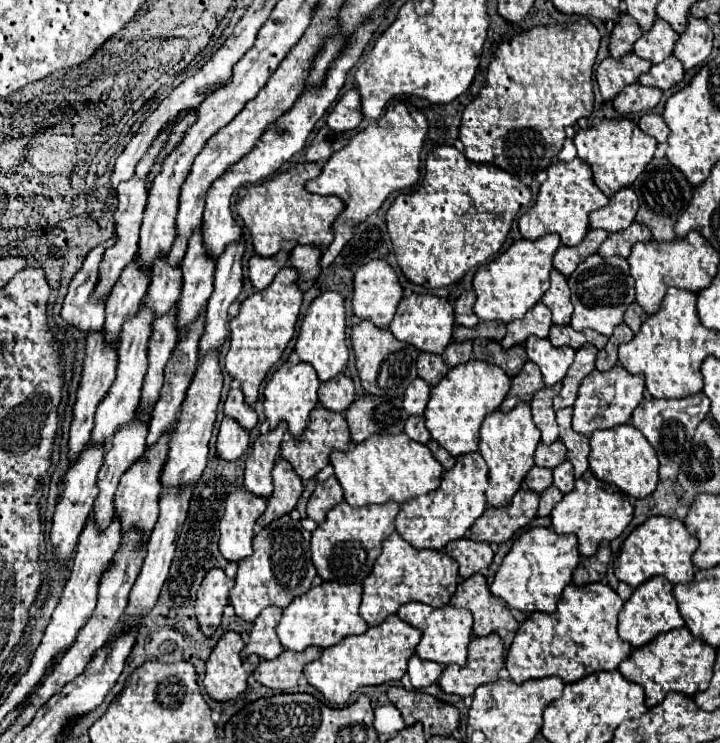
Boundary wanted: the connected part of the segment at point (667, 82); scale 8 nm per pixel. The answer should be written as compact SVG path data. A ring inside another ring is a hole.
M671 56L659 64L653 64L647 74L641 74L639 82L643 82L643 86L655 86L661 90L669 90L673 84L681 82L683 76L685 76L683 64L679 62L679 58Z

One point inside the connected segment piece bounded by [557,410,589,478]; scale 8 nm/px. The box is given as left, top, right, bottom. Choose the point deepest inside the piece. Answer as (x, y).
(578, 445)

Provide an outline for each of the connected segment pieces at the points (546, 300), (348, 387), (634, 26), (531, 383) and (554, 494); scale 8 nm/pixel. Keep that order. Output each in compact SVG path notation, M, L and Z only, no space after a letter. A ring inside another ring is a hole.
M551 270L551 286L543 294L541 302L553 312L553 324L569 324L573 314L569 286L567 286L567 278L557 270Z
M345 372L337 374L331 382L323 382L319 386L319 402L333 412L343 412L355 400L355 384L353 378Z
M621 14L609 38L609 52L613 58L621 58L633 50L633 44L641 38L639 24L629 16Z
M531 360L525 362L521 372L511 380L511 390L507 398L501 404L501 412L513 410L519 402L531 402L533 394L543 388L543 376L539 374L539 366L535 366Z
M549 486L543 494L541 494L541 502L539 502L539 516L549 516L551 514L551 510L553 510L553 506L559 502L563 498L563 494L561 494L561 490L559 488L555 488L555 486Z

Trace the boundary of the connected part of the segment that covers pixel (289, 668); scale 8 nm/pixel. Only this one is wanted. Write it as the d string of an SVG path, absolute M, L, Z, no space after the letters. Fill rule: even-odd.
M315 646L299 654L295 654L295 650L285 650L283 654L279 654L279 658L261 660L253 676L263 686L269 686L277 692L289 692L297 684L303 666L311 660L317 660L319 654L321 650L315 650Z

